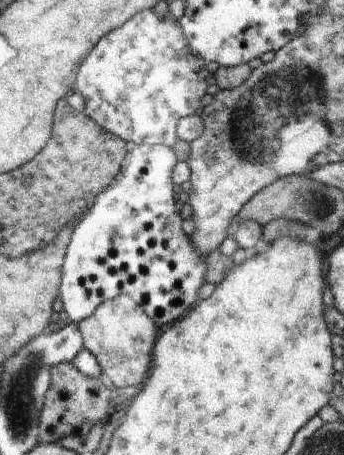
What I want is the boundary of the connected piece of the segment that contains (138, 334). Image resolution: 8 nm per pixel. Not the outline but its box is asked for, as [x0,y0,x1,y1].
[78,295,159,388]

